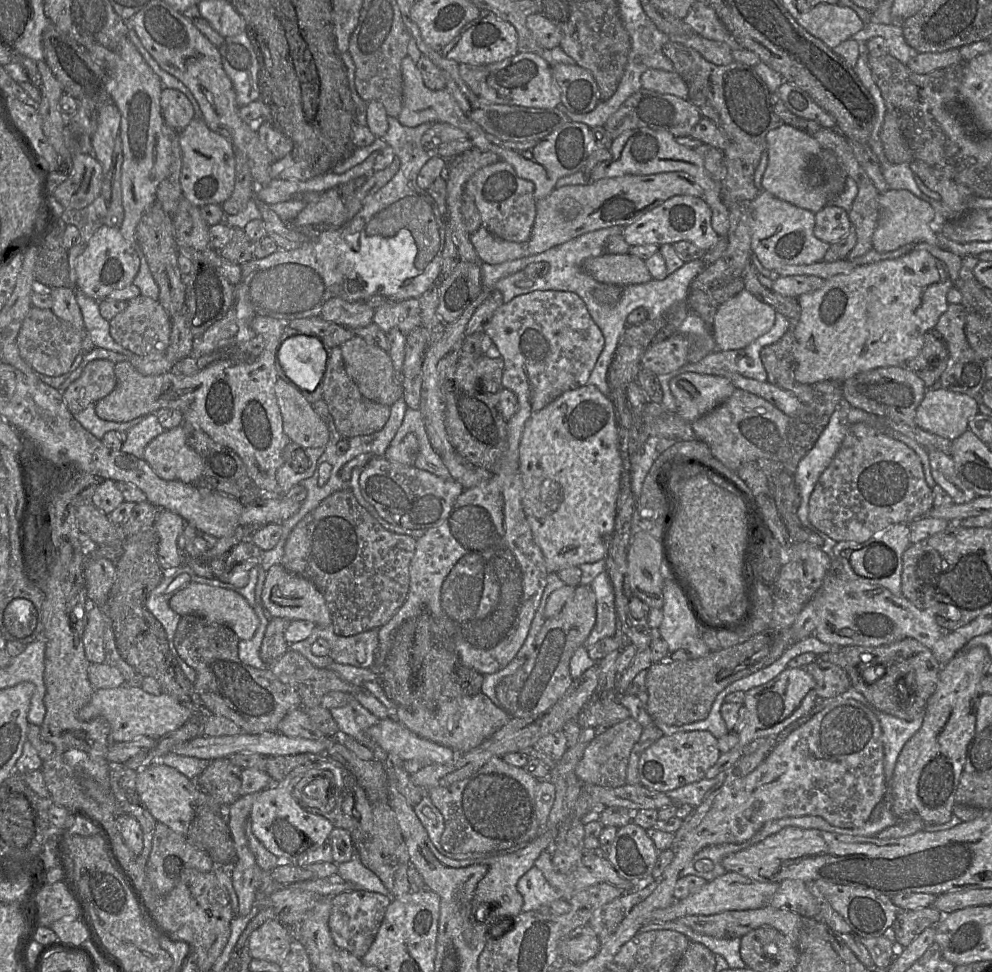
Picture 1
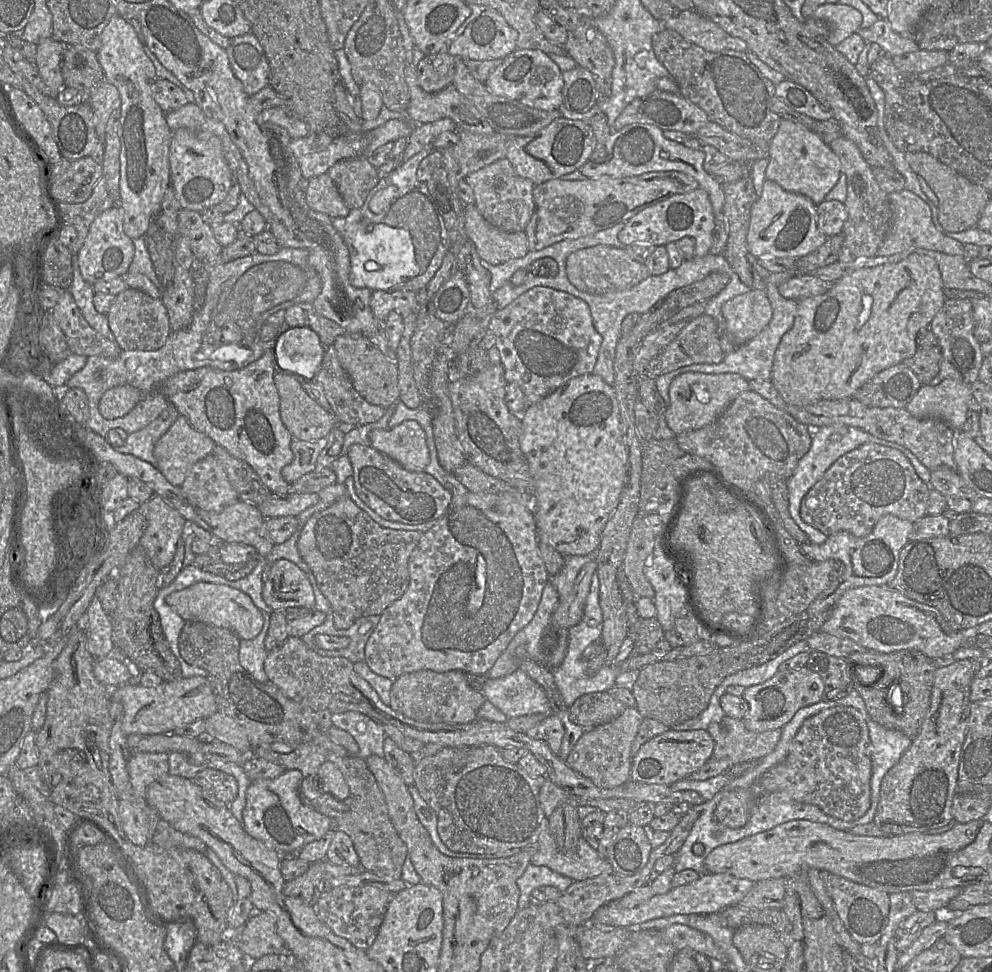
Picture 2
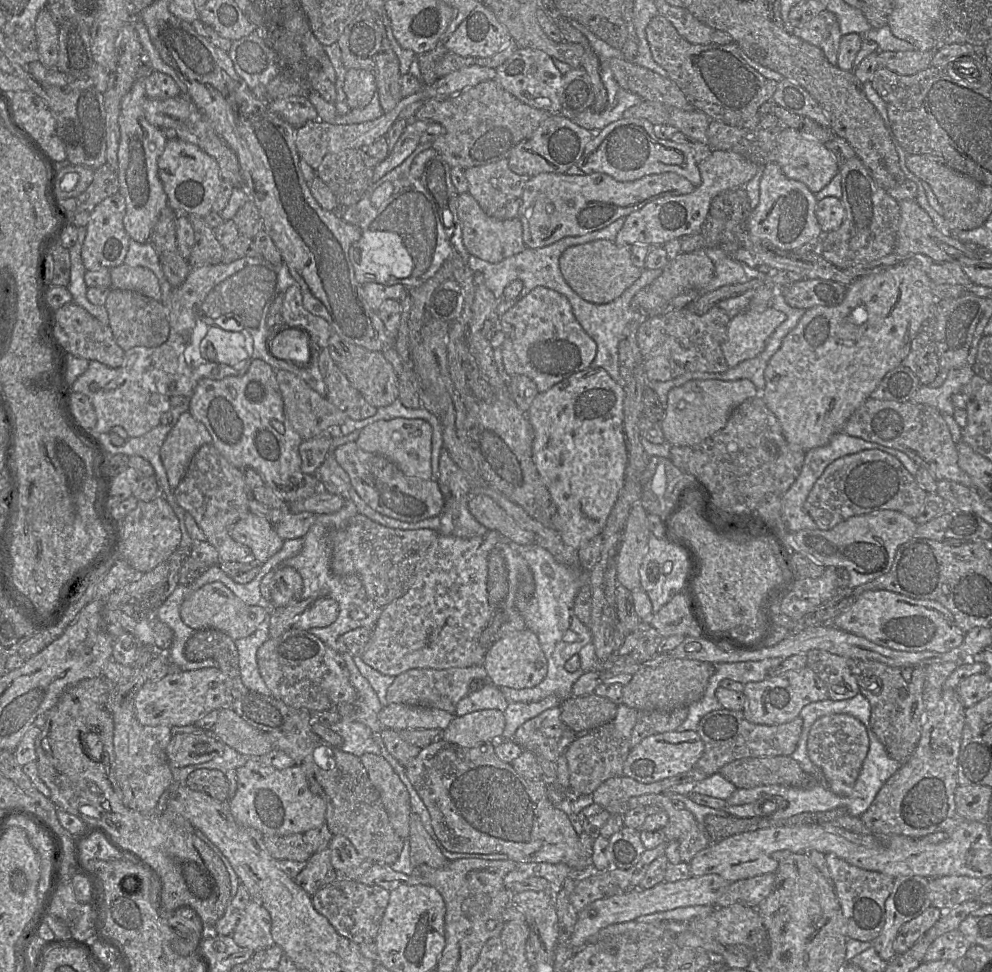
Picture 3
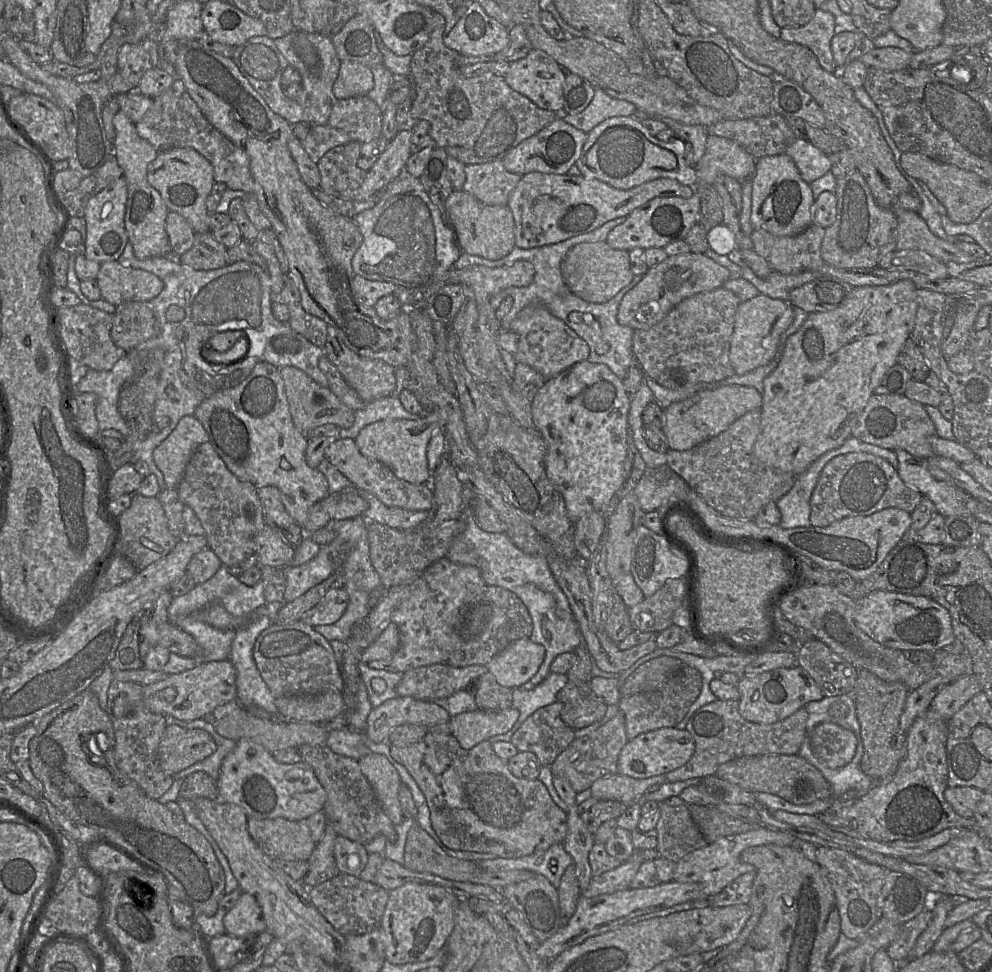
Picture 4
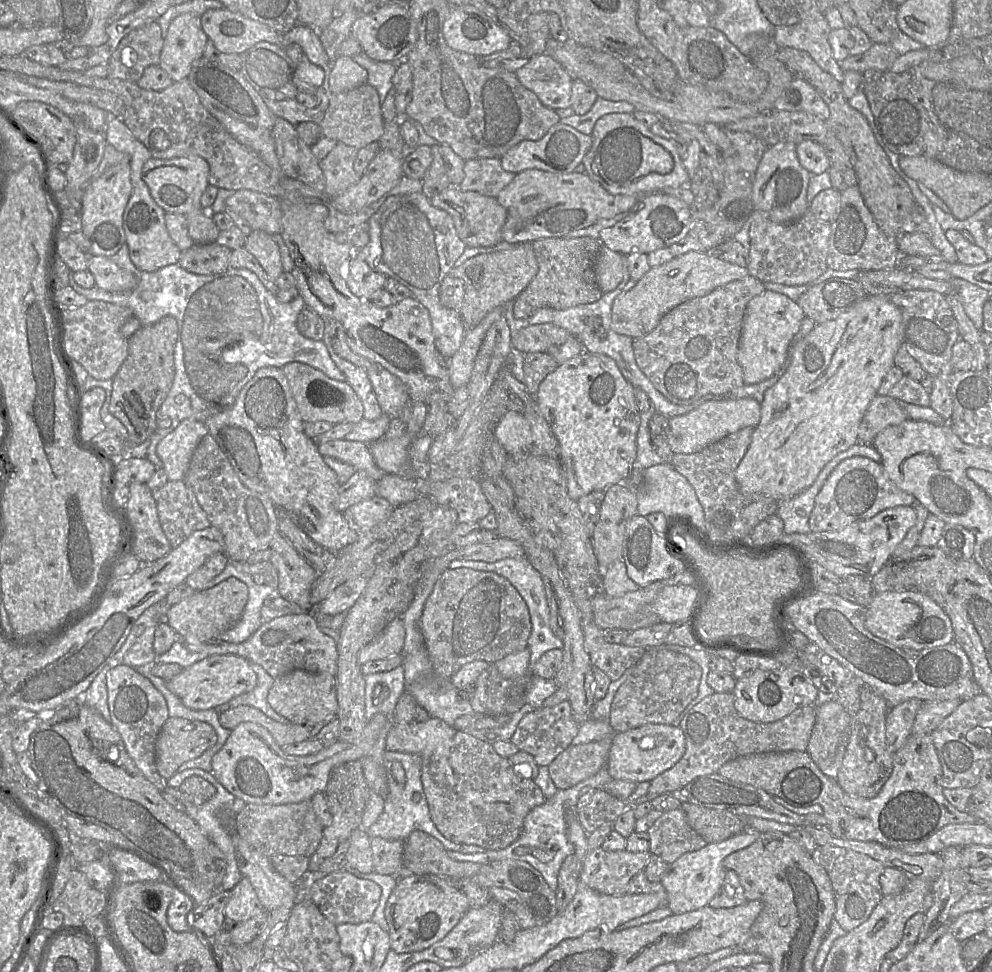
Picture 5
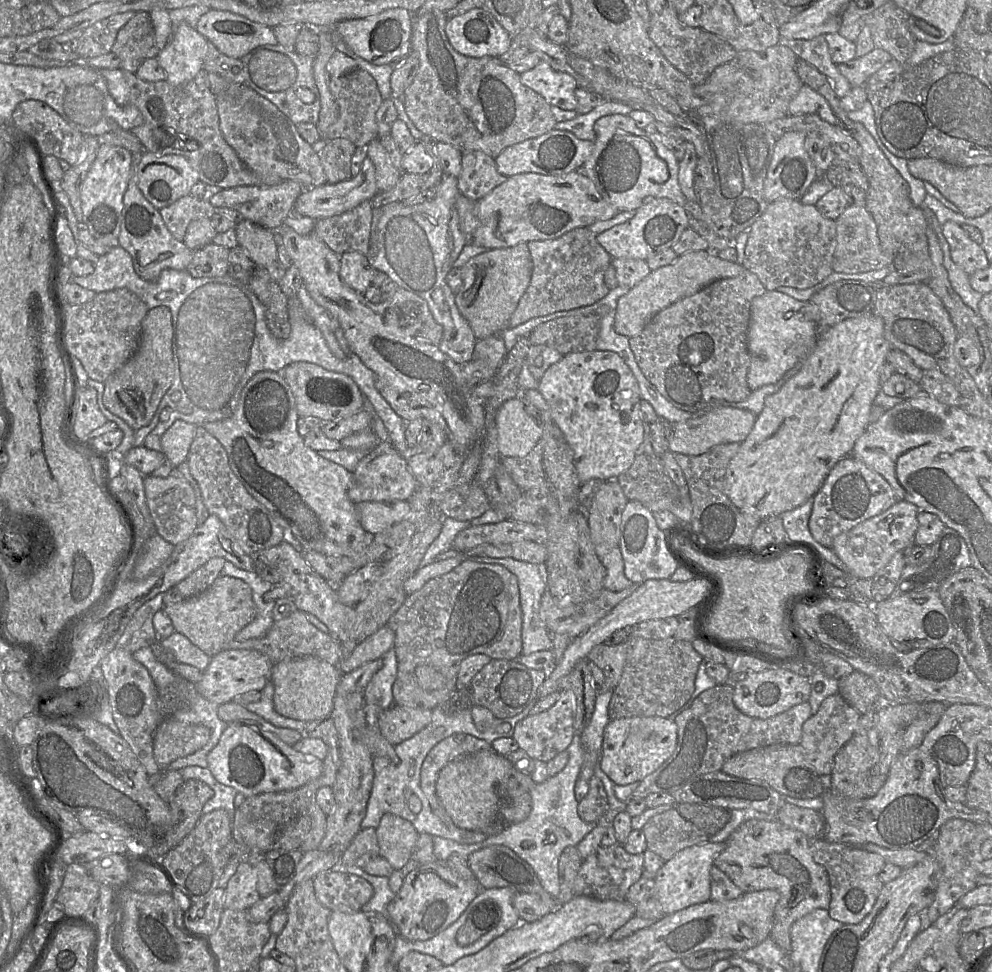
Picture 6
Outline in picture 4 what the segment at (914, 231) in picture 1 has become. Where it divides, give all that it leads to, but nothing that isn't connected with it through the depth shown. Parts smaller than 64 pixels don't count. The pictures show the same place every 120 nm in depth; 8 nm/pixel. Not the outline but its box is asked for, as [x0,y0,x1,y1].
[896,210,974,264]

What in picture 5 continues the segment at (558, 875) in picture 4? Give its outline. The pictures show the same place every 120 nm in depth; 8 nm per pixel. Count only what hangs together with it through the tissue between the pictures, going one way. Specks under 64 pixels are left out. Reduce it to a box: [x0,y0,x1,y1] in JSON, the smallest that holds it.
[447,766,613,892]

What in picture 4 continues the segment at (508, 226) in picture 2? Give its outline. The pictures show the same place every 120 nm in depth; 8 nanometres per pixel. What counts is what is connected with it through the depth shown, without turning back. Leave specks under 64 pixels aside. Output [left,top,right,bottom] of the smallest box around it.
[463,160,523,206]

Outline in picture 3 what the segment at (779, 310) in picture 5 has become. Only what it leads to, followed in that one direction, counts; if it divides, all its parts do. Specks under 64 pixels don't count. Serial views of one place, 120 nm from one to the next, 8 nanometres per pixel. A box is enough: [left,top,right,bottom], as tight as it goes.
[723,307,786,368]

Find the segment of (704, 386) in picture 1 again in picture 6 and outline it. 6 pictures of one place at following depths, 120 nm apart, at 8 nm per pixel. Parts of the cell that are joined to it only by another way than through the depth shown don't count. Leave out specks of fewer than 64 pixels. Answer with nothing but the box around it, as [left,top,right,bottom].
[669,406,757,456]

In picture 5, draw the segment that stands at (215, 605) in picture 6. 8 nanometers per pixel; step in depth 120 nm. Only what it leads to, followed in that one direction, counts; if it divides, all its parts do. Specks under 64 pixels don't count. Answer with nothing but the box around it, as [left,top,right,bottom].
[164,578,247,644]

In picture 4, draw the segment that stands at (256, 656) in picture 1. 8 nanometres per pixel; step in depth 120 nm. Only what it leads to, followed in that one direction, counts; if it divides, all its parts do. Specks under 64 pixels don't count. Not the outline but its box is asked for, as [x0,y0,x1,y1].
[229,602,286,714]

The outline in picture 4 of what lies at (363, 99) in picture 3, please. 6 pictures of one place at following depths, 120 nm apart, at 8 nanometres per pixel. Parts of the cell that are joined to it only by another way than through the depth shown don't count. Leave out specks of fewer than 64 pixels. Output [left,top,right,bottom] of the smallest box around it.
[333,60,373,99]

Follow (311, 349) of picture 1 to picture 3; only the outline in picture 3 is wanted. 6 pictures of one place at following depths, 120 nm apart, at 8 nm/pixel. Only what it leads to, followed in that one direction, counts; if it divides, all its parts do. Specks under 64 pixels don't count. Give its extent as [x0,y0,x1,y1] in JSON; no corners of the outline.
[268,327,311,365]

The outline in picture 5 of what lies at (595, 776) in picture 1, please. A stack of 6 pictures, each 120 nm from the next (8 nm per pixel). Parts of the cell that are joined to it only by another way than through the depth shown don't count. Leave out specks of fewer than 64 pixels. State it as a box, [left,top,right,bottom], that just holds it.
[548,738,612,789]

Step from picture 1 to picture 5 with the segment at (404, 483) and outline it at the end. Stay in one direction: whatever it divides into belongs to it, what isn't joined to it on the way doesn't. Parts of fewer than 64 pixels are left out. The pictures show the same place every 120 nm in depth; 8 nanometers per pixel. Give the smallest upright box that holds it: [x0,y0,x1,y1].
[317,439,385,482]

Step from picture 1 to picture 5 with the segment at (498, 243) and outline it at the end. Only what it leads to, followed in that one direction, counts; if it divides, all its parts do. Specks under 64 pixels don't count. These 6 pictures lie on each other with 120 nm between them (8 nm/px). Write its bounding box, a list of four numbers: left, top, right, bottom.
[429,185,507,247]

